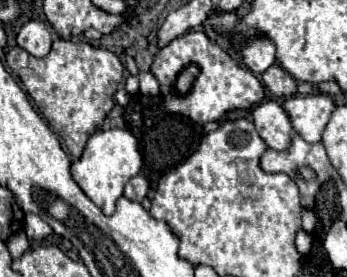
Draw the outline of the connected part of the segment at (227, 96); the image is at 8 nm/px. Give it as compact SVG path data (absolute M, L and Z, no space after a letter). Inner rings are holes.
M186 32L168 46L160 50L152 64L152 72L160 82L162 94L172 94L174 96L174 110L176 114L192 118L196 124L206 124L222 118L226 112L236 110L236 108L252 108L264 100L264 86L262 82L248 70L238 66L228 52L224 52L216 42L212 42L204 32ZM196 64L200 68L198 78L194 80L192 88L188 94L172 94L172 86L178 78L178 74L188 66Z

